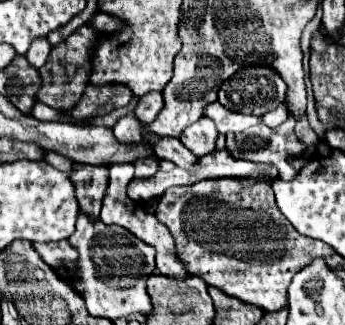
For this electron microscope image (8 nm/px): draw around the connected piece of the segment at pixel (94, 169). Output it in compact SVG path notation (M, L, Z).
M73 165L71 181L75 183L75 195L81 209L97 219L101 211L101 201L109 187L109 165Z

